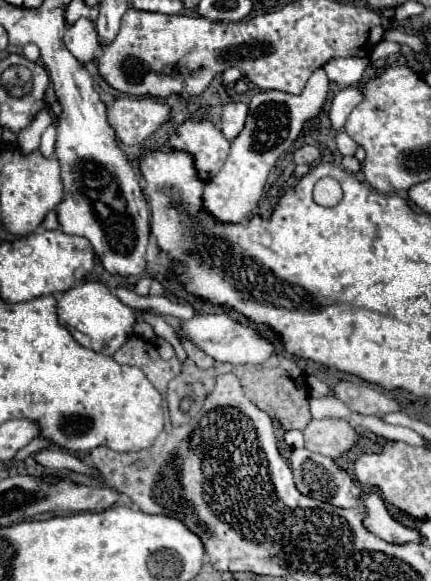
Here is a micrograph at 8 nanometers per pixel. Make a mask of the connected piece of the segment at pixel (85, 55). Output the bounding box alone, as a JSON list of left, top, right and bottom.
[65,19,99,65]

